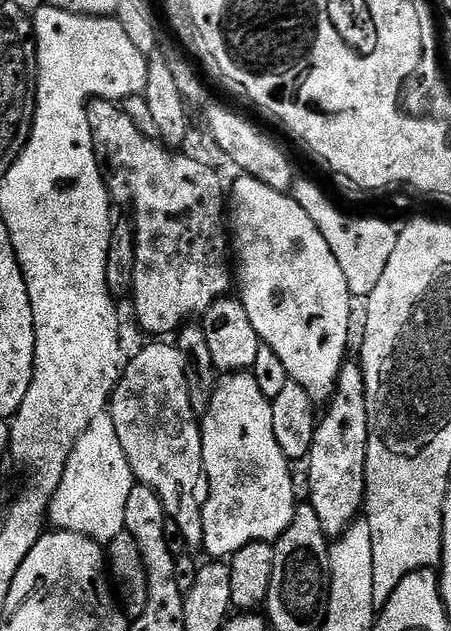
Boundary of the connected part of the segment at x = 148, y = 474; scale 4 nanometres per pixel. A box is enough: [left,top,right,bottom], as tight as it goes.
[110,341,208,548]

